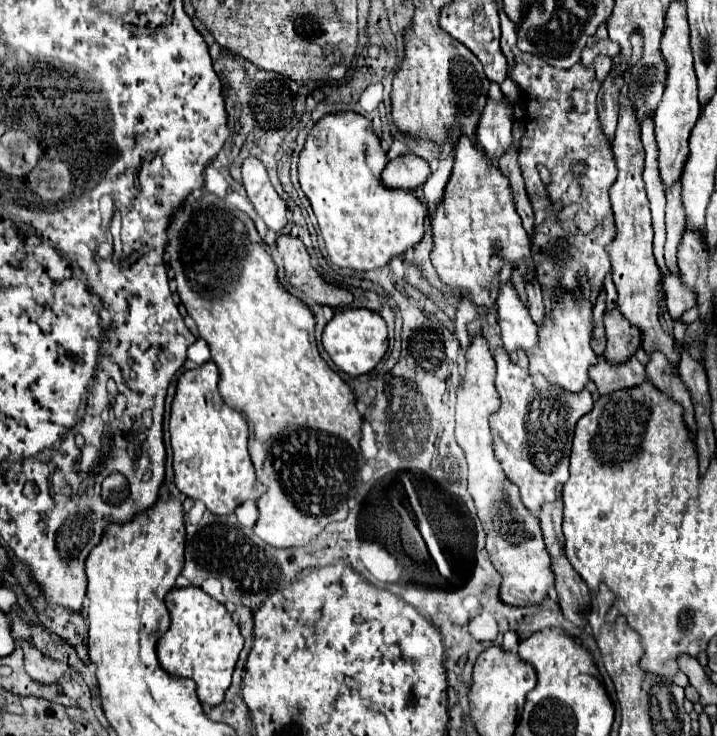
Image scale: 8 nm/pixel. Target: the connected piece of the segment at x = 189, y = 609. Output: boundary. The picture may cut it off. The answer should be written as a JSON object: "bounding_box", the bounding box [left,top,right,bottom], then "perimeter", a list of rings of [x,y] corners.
{"bounding_box":[157,588,243,706],"perimeter":[[[173,588],[165,596],[171,614],[169,630],[157,642],[157,658],[161,668],[177,678],[191,678],[197,684],[201,704],[217,706],[231,684],[235,662],[243,648],[243,636],[227,608],[205,594],[201,588]]]}

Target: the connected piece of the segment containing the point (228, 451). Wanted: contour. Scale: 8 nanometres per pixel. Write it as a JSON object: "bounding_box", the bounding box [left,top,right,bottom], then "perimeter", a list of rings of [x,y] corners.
{"bounding_box":[171,362,265,514],"perimeter":[[[205,362],[181,374],[177,394],[171,404],[171,448],[175,484],[181,494],[191,500],[205,502],[213,514],[233,514],[237,506],[247,500],[257,500],[265,486],[255,478],[255,470],[247,452],[247,422],[229,408],[217,392],[219,372],[215,362]]]}

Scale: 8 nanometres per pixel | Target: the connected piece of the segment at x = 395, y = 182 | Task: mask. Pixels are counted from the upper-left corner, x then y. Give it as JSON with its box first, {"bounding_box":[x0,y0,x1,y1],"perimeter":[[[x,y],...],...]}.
{"bounding_box":[381,154,429,190],"perimeter":[[[403,154],[385,166],[381,180],[389,188],[409,190],[407,186],[421,186],[427,180],[429,172],[429,164],[423,158],[415,154]]]}

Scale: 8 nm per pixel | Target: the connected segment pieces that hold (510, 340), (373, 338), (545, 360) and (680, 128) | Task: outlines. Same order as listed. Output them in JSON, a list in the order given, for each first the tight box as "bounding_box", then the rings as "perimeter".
[{"bounding_box":[497,284,537,362],"perimeter":[[[503,284],[499,290],[497,322],[503,346],[513,362],[517,362],[517,350],[529,352],[537,346],[537,326],[511,284]]]},{"bounding_box":[323,308,389,378],"perimeter":[[[367,308],[337,310],[333,320],[327,322],[327,326],[323,330],[325,352],[329,354],[329,358],[341,372],[345,372],[347,376],[353,376],[353,378],[369,374],[379,364],[379,360],[385,356],[387,346],[389,346],[389,340],[387,340],[385,320]]]},{"bounding_box":[529,296,599,392],"perimeter":[[[555,296],[555,306],[551,316],[545,318],[545,324],[539,328],[539,348],[529,356],[531,376],[543,374],[547,382],[559,386],[567,392],[581,392],[589,382],[589,368],[599,360],[591,348],[591,332],[593,332],[593,304],[585,296],[583,300],[573,300],[571,296]]]},{"bounding_box":[653,2,701,192],"perimeter":[[[671,2],[671,6],[667,8],[665,32],[663,32],[663,40],[661,40],[661,54],[669,62],[669,72],[667,72],[665,94],[663,94],[663,100],[653,116],[653,124],[655,124],[657,146],[659,146],[659,178],[667,192],[681,178],[685,160],[689,156],[687,142],[689,142],[691,130],[695,127],[701,110],[694,59],[690,48],[687,12],[685,12],[685,4],[681,4],[681,2]]]}]

